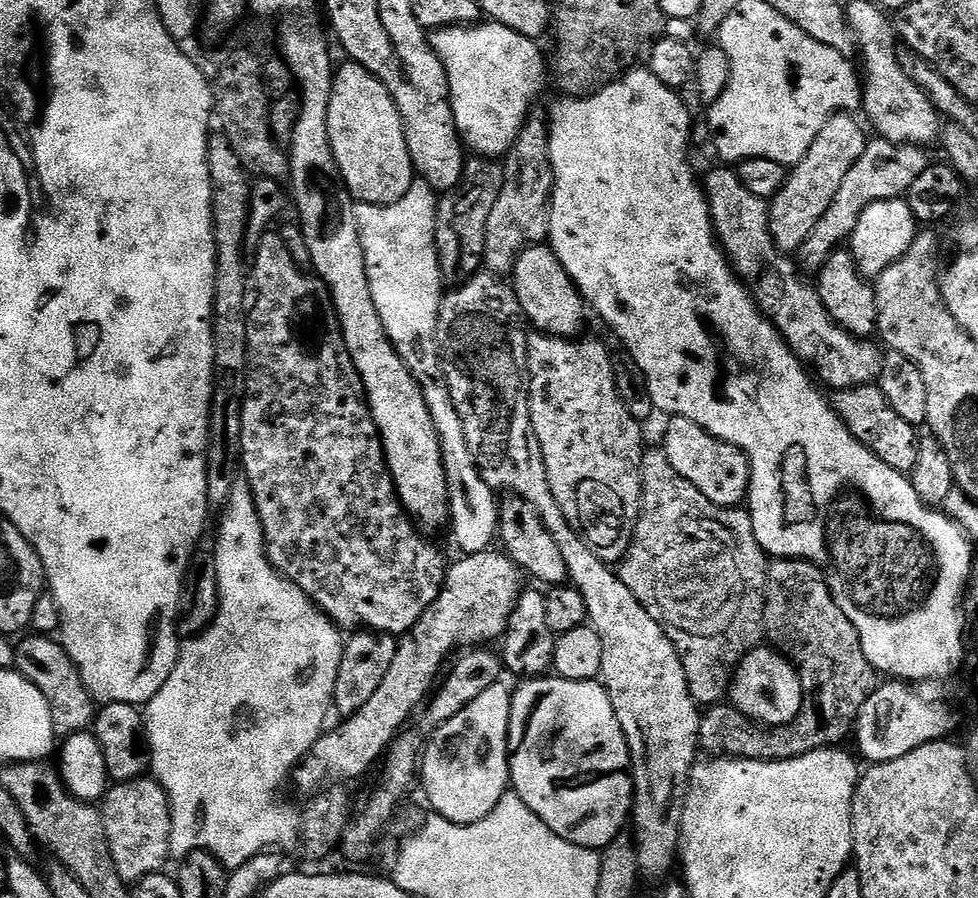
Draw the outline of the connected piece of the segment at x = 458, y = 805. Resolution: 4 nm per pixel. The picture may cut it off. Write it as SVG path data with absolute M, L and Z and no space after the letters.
M497 682L492 684L482 694L478 694L478 698L474 698L474 702L470 702L470 706L466 706L466 710L462 710L458 714L454 714L454 718L450 718L441 728L431 733L430 739L427 741L426 747L422 753L422 763L418 769L418 780L422 785L424 783L424 796L428 799L428 804L432 807L431 811L437 816L441 816L443 820L448 820L452 824L467 826L477 824L482 818L489 816L494 810L494 806L498 806L498 802L509 791L510 788L510 747L508 748L508 723L514 720L512 715L513 693L510 694L503 688L503 683Z

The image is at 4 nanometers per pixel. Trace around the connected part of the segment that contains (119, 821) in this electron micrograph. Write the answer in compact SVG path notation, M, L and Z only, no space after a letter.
M154 778L126 780L109 787L102 800L100 816L104 820L104 841L112 855L114 870L123 881L138 882L153 876L170 860L171 813L164 788Z

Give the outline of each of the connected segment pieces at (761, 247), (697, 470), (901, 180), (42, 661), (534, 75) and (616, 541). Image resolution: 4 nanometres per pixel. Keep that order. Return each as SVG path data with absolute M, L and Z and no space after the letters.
M719 167L702 180L702 187L708 198L710 228L715 239L722 245L722 251L729 265L734 269L737 277L746 282L746 287L760 311L775 324L777 332L784 337L785 344L796 353L797 357L805 365L813 364L820 371L821 378L832 387L832 390L860 388L863 384L873 383L880 375L881 349L878 350L874 345L868 344L872 342L867 339L852 336L831 320L828 311L822 306L822 298L816 293L815 287L809 281L807 284L802 277L796 276L797 265L795 263L792 265L788 261L791 259L772 241L772 231L768 221L769 201L750 194L750 190L742 186L739 175L731 167Z
M681 416L669 419L667 423L662 451L667 454L670 466L681 480L695 489L707 503L714 504L717 508L727 510L743 505L750 479L750 464L744 453Z
M879 138L865 143L864 152L856 159L854 166L846 170L846 178L842 178L842 186L838 186L838 194L834 194L834 202L814 222L814 230L804 239L804 243L798 249L799 263L812 270L818 270L826 262L826 258L837 248L841 247L851 237L854 226L858 224L858 218L866 206L883 200L899 200L910 190L914 178L922 174L930 163L923 147L914 144L892 144L889 140Z
M48 634L31 635L25 635L25 640L15 645L16 668L21 676L25 676L34 686L38 686L38 690L42 690L48 705L52 707L52 727L64 738L91 729L98 708L86 690L79 670L64 651L63 643L57 642Z
M480 23L437 28L431 33L430 43L444 64L444 73L448 79L448 100L452 104L452 117L456 129L460 132L461 141L480 156L500 158L515 143L520 127L529 119L528 107L535 102L536 95L540 92L540 83L544 80L544 68L540 62L540 52L536 49L537 41L518 34L513 28L507 28L504 24Z
M532 335L526 340L526 376L532 379L526 384L528 416L544 455L550 490L570 526L583 537L592 551L605 562L619 561L626 548L624 523L628 520L628 508L637 507L642 491L638 477L646 445L640 433L641 421L629 414L628 407L620 399L614 360L608 357L602 345L579 344L581 341L576 338Z

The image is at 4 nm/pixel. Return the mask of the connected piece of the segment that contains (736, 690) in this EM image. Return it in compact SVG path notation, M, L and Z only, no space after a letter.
M761 646L746 653L736 666L730 681L730 701L745 721L757 720L757 725L769 729L789 724L806 703L806 697L800 685L800 673L792 661L785 660L779 652L768 646Z

